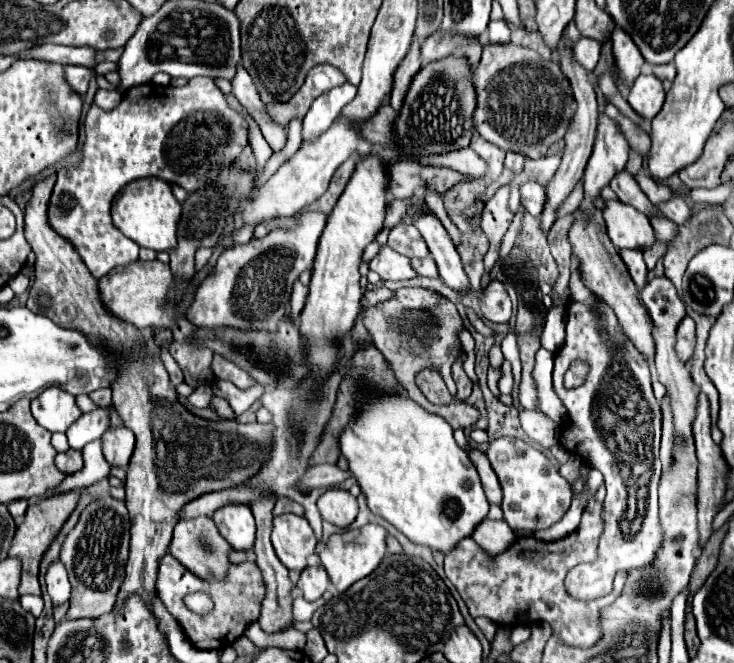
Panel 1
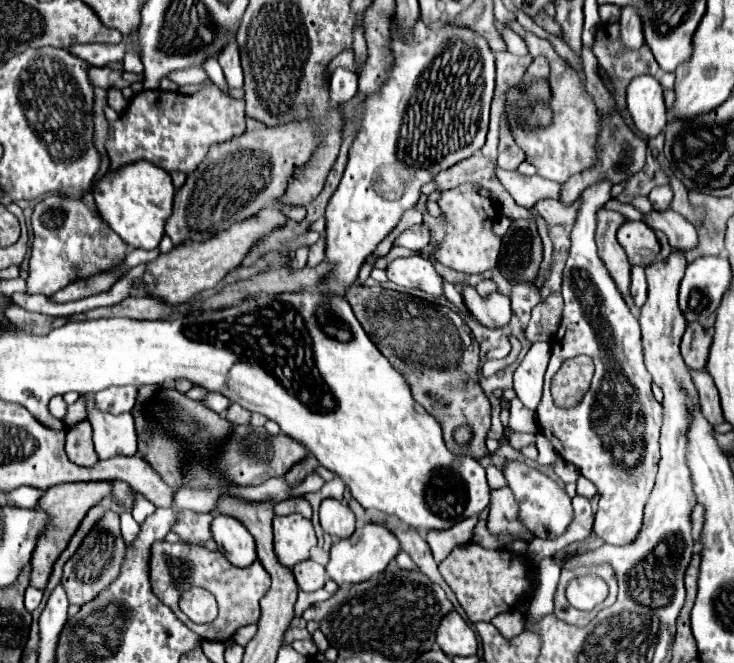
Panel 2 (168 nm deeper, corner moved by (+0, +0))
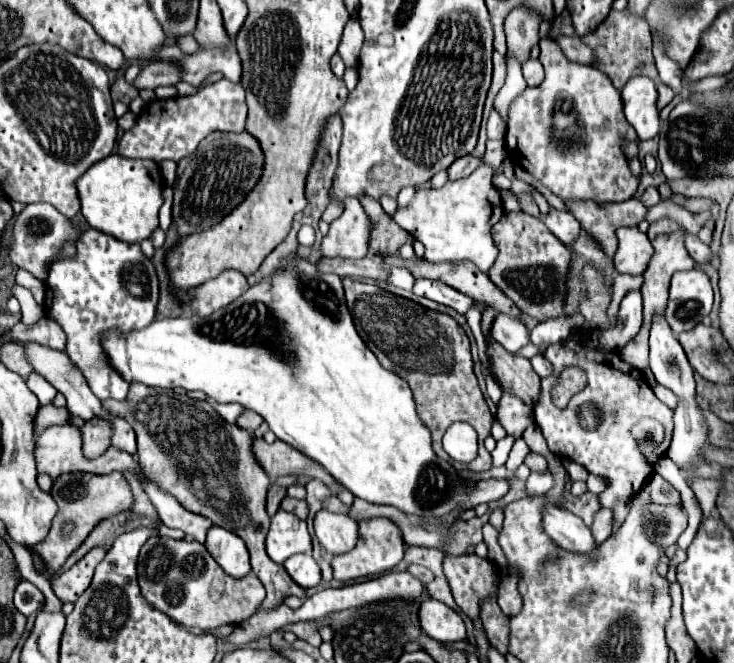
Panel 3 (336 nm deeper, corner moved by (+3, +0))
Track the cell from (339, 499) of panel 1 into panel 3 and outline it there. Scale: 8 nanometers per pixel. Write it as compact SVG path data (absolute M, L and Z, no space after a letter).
M319 510L315 516L315 534L329 554L345 554L357 544L357 522L347 514Z

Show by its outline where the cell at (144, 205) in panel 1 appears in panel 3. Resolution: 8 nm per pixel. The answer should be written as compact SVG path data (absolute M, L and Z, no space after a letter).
M111 154L97 164L93 164L79 180L77 180L77 194L81 202L81 214L85 216L87 224L91 228L97 228L109 236L115 236L117 240L123 242L141 242L153 234L153 230L159 226L159 208L163 204L161 196L161 172L159 166L153 160L131 160L123 158L119 154Z

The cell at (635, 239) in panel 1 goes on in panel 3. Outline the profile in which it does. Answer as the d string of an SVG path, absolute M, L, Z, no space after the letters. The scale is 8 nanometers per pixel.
M619 228L617 238L619 238L619 248L613 258L615 270L631 276L643 274L653 256L653 246L647 234L639 232L637 228Z

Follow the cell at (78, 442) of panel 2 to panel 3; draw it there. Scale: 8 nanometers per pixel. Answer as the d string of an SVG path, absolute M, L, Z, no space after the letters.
M93 418L81 428L81 432L83 432L83 452L89 458L97 458L101 452L105 452L105 448L111 446L113 426L109 424L109 420Z

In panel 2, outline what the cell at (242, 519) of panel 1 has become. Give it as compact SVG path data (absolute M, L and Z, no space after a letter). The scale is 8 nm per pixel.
M218 514L212 520L212 536L234 566L244 568L256 560L256 542L248 528L234 516Z

